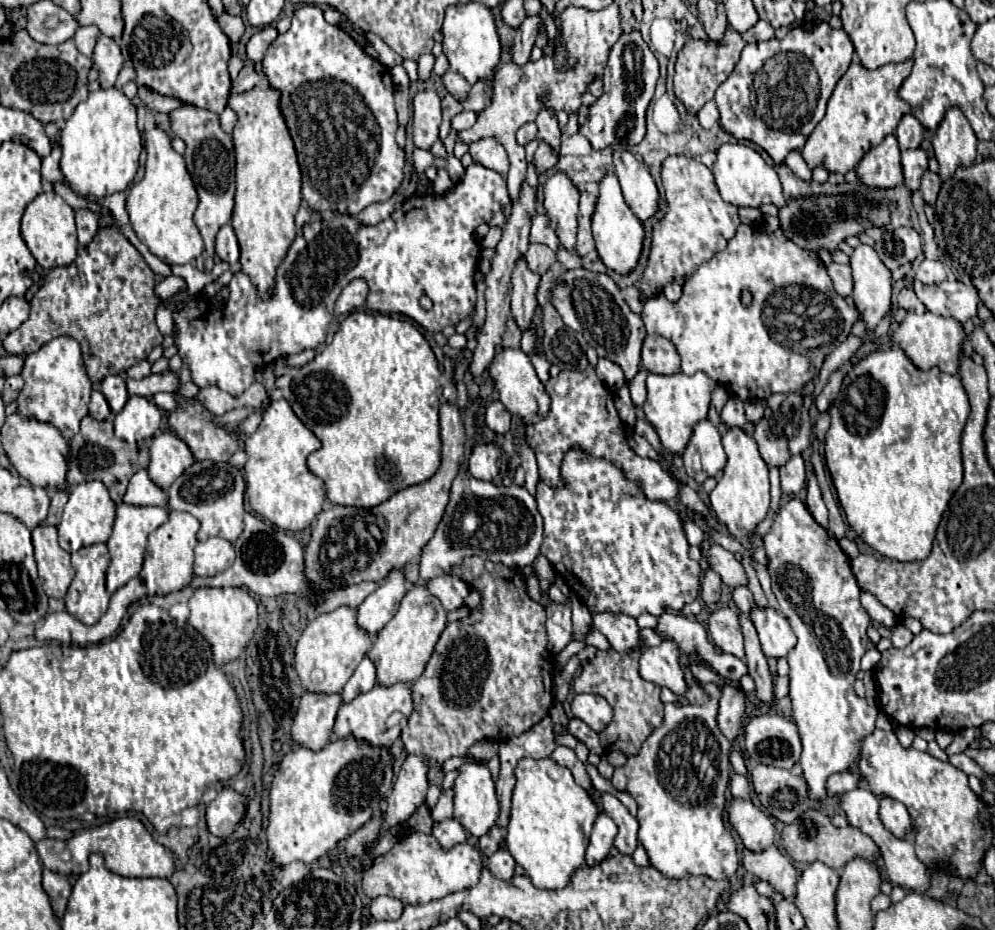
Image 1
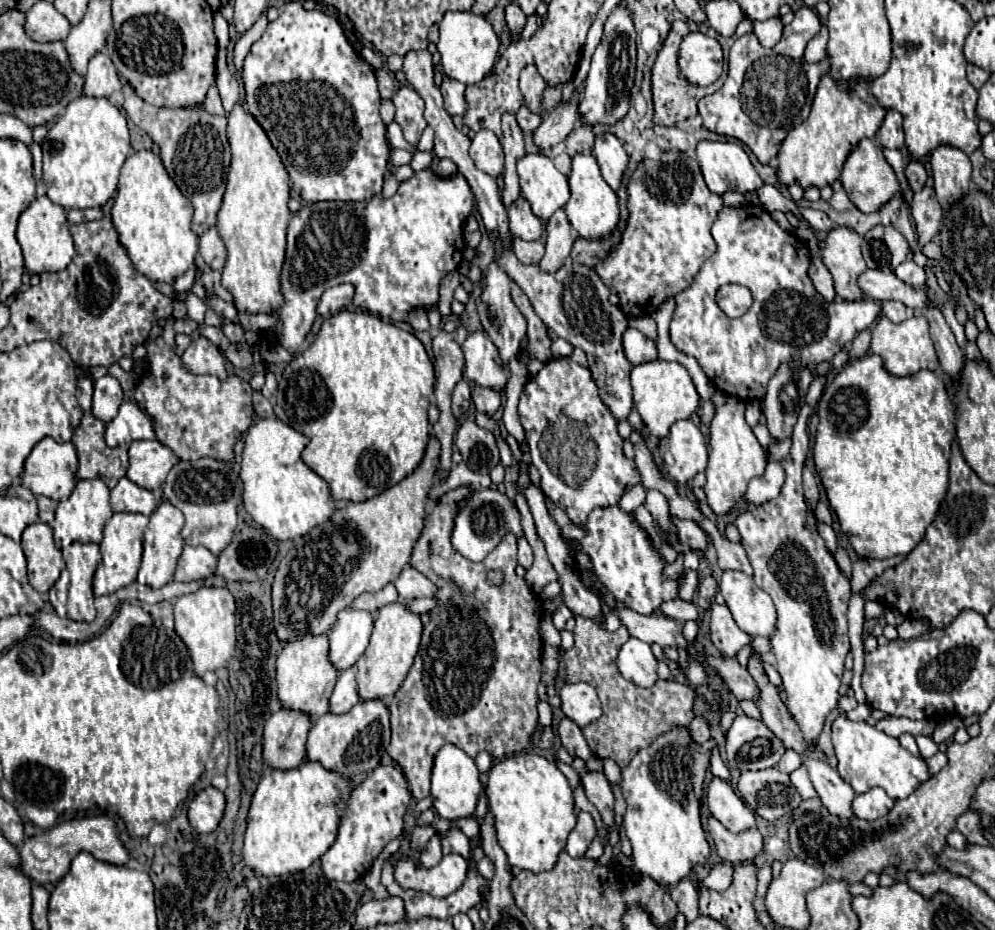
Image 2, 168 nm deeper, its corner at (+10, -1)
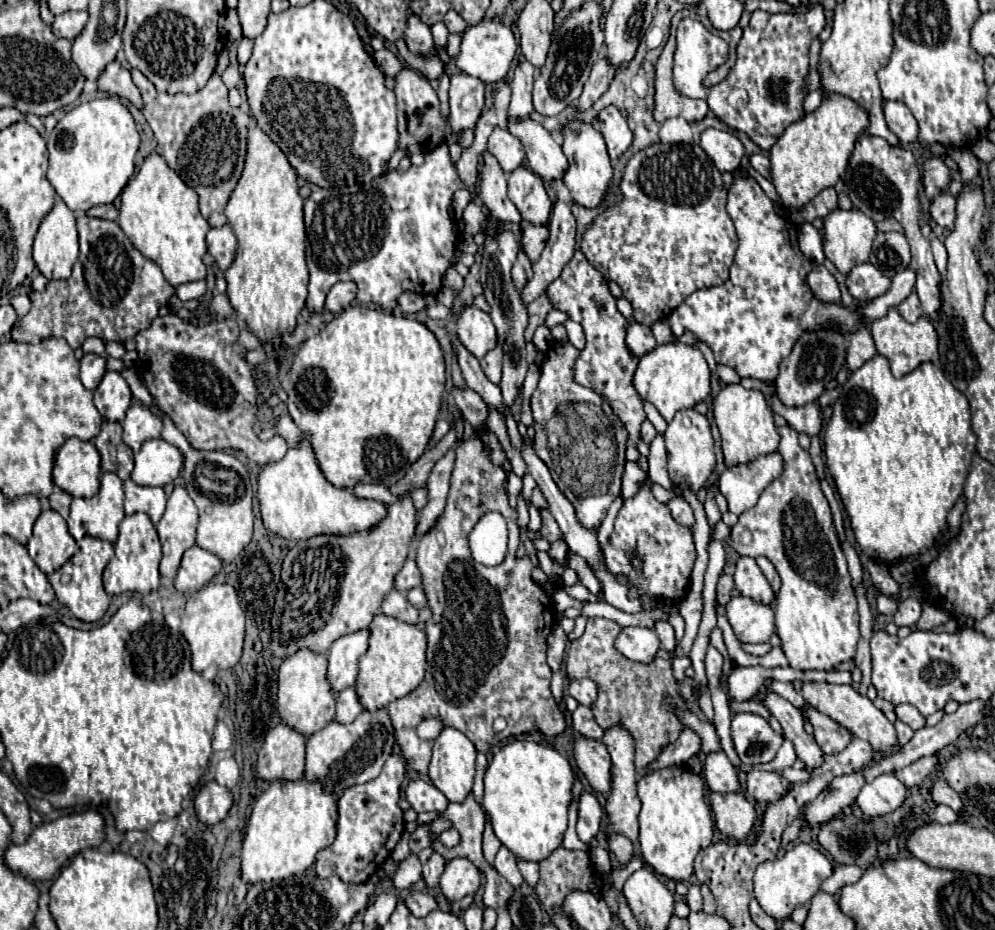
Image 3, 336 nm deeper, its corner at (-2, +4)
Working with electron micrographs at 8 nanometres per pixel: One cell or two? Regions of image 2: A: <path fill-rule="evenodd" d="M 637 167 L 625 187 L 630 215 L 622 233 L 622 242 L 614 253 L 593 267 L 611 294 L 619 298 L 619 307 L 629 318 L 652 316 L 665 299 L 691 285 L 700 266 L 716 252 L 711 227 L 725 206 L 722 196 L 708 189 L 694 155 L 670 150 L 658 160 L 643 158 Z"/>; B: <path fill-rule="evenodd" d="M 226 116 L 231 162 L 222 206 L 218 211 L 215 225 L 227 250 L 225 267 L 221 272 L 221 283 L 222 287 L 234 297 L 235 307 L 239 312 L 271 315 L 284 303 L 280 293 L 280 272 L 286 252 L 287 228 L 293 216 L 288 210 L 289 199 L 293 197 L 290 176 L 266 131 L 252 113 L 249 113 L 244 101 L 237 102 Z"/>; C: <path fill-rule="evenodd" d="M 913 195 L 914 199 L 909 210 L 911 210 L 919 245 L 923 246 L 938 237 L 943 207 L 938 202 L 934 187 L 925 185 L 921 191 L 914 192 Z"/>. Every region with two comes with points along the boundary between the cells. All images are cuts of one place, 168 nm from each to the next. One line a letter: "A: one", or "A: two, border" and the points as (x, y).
A: one
B: one
C: one

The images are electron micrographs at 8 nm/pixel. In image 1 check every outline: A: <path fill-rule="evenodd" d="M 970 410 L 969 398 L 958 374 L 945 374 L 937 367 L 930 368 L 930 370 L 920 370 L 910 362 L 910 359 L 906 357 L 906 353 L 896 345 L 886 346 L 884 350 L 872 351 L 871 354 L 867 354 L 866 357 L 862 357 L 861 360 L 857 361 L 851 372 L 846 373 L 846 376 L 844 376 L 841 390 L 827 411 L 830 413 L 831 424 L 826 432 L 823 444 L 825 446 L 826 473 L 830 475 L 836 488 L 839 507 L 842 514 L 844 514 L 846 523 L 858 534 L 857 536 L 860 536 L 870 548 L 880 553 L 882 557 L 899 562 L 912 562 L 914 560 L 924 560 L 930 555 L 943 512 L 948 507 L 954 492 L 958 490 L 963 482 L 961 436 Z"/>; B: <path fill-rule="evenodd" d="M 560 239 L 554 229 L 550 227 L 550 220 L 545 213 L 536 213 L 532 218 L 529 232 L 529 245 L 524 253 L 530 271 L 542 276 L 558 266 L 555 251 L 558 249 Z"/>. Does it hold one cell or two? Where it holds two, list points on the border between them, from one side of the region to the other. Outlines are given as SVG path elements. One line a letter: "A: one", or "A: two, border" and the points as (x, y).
A: one
B: two, border (529, 243), (544, 243), (554, 251)

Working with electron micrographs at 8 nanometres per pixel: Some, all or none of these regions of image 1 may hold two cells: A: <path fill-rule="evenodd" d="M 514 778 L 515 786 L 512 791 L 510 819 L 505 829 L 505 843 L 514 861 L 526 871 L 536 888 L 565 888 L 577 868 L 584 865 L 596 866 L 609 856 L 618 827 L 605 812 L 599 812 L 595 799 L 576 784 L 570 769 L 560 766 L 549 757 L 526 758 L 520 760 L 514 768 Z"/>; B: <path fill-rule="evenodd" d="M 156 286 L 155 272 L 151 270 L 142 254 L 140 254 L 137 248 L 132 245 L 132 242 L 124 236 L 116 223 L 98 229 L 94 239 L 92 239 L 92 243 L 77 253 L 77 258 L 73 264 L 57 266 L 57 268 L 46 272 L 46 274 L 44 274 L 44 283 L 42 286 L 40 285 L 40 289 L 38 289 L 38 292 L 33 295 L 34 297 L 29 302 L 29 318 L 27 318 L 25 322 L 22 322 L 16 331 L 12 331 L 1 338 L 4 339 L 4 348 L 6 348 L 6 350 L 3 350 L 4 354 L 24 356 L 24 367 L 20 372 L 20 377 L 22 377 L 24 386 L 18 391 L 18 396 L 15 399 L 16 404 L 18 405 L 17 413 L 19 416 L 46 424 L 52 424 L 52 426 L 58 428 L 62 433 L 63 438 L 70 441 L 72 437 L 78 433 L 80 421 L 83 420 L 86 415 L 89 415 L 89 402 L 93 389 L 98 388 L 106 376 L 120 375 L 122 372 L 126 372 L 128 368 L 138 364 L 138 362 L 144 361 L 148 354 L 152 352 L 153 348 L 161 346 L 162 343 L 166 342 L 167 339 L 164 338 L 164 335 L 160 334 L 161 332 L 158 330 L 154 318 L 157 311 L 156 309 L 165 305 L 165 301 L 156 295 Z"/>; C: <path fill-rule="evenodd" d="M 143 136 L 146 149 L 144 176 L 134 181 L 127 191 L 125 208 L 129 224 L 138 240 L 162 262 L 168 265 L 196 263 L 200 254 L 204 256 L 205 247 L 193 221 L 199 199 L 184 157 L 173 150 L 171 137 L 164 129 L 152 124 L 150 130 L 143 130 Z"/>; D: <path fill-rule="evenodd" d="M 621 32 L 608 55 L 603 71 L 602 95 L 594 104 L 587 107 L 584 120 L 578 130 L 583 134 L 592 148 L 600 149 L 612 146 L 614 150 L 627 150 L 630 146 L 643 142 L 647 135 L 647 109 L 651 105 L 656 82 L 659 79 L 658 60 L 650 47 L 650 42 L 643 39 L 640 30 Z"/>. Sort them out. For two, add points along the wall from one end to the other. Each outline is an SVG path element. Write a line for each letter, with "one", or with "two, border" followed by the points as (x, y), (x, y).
A: two, border (599, 812), (589, 833), (584, 852), (585, 864)
B: two, border (24, 356), (35, 351), (57, 335), (71, 335), (79, 344), (85, 372), (94, 387)
C: one
D: one

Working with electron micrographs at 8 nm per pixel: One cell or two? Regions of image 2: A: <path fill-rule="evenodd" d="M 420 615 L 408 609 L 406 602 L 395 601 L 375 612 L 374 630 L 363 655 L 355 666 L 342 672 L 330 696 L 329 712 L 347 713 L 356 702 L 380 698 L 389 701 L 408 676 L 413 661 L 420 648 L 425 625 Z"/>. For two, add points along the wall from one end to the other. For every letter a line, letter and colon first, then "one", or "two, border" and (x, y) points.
A: two, border (355, 666), (357, 692), (360, 700)

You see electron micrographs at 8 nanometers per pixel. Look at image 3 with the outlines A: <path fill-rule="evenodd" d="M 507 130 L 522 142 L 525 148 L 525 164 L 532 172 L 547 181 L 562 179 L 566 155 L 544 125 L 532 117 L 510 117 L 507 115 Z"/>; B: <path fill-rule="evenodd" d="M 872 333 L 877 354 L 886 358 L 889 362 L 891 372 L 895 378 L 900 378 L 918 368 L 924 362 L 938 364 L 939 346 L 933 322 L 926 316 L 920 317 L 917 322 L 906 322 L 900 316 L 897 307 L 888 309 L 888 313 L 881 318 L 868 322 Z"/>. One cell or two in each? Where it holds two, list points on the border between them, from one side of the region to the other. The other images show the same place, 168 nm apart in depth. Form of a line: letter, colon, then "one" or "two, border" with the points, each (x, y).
A: one
B: one

